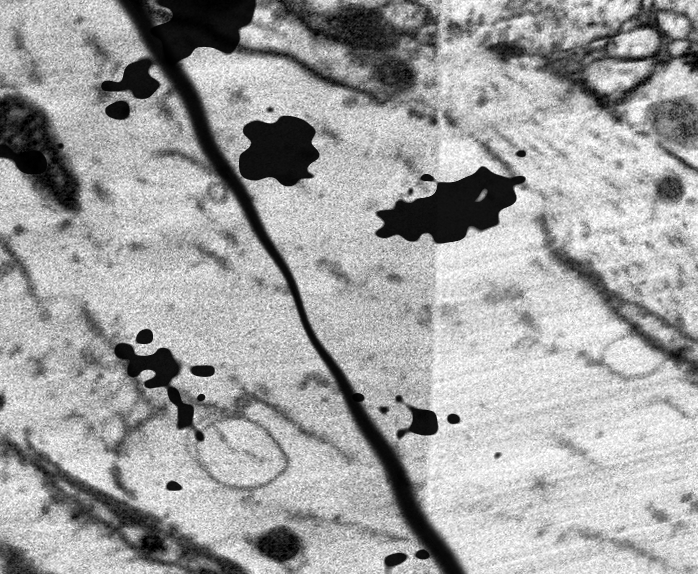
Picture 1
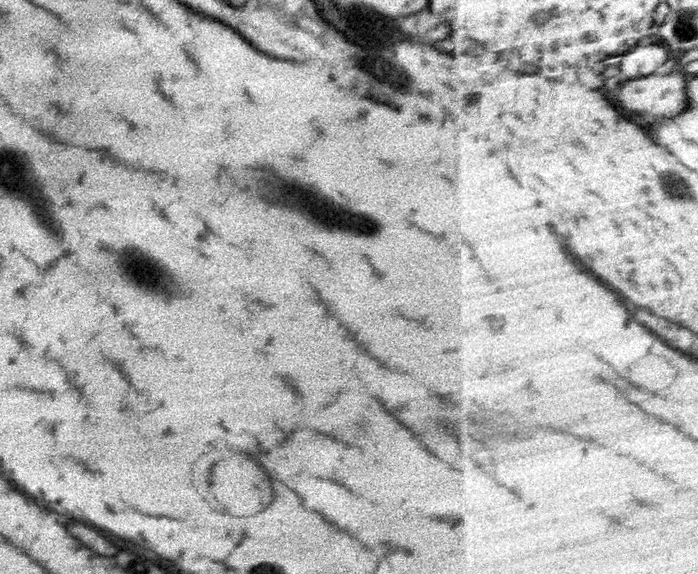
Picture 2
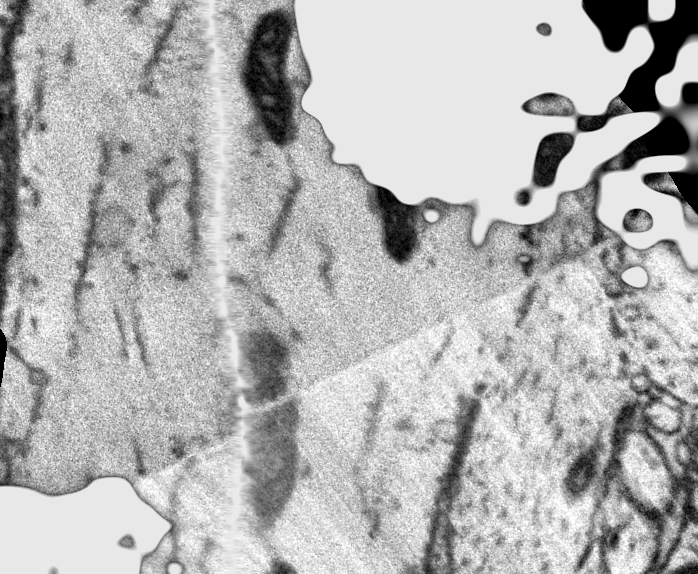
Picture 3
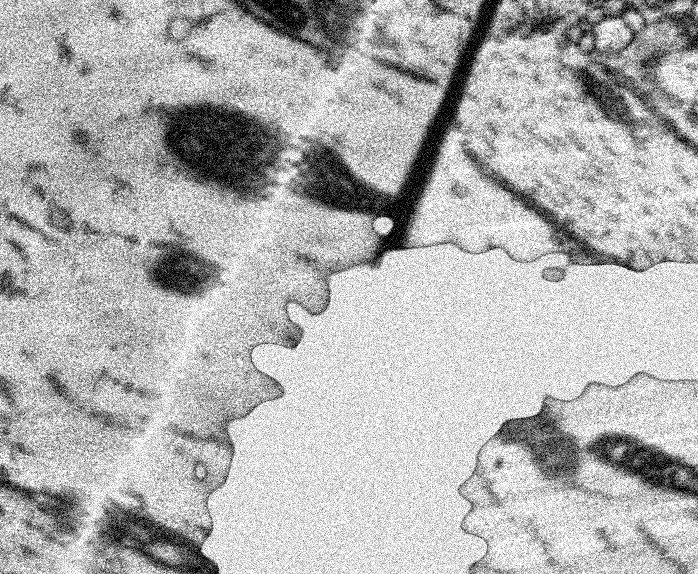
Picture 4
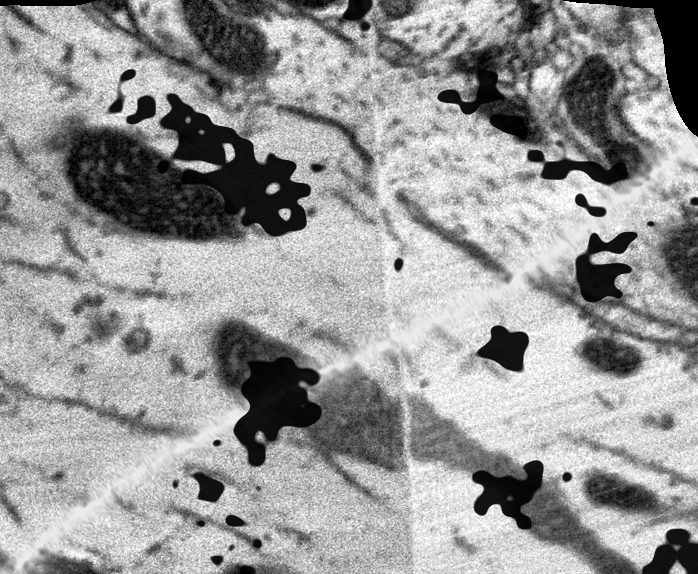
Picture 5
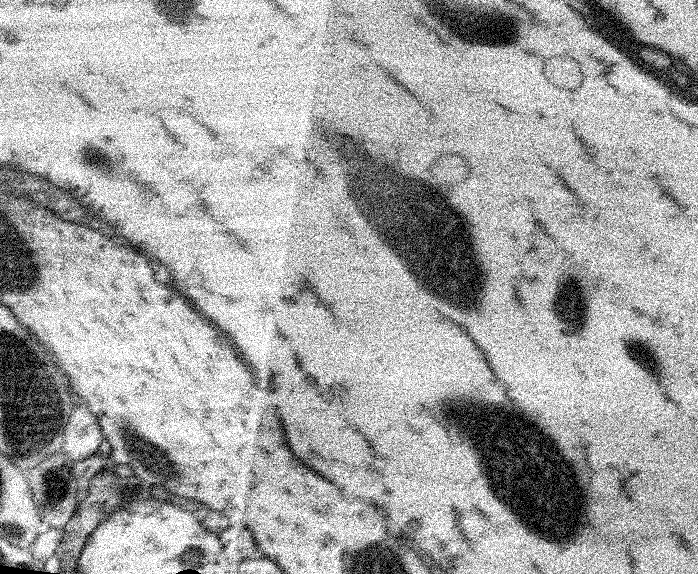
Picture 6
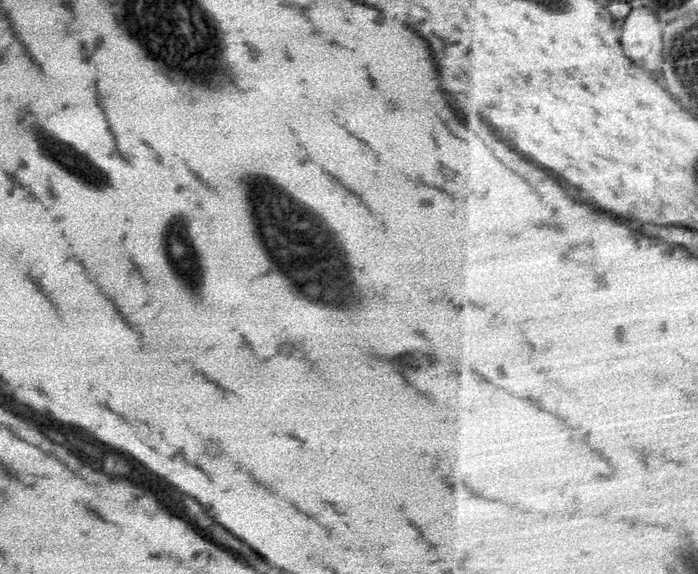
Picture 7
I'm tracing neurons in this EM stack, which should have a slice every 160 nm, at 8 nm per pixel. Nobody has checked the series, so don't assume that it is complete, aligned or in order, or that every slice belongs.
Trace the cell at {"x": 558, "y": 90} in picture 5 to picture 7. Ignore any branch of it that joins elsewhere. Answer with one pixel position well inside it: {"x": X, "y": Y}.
{"x": 643, "y": 38}

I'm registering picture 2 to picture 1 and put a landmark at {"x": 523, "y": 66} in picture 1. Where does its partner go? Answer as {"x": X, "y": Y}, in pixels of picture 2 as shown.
{"x": 540, "y": 83}

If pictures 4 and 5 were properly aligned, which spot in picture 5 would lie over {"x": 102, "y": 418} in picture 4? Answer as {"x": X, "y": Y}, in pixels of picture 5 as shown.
{"x": 36, "y": 470}

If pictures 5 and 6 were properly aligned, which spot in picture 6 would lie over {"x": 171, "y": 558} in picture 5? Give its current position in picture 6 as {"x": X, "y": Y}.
{"x": 562, "y": 66}

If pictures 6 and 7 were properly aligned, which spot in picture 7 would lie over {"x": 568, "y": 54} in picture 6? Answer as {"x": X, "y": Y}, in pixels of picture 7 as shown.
{"x": 213, "y": 469}

